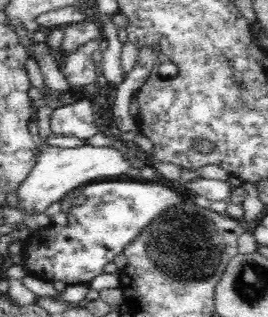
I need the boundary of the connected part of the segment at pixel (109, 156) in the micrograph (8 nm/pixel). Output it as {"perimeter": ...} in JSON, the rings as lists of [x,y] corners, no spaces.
{"perimeter":[[[83,145],[78,148],[57,148],[49,146],[39,152],[36,157],[35,166],[31,170],[26,180],[23,180],[17,188],[19,204],[16,208],[27,212],[27,214],[41,214],[51,206],[53,202],[61,201],[61,198],[78,190],[83,185],[93,183],[94,181],[115,181],[123,178],[121,174],[126,174],[130,166],[128,158],[125,158],[119,150],[114,147]]]}

